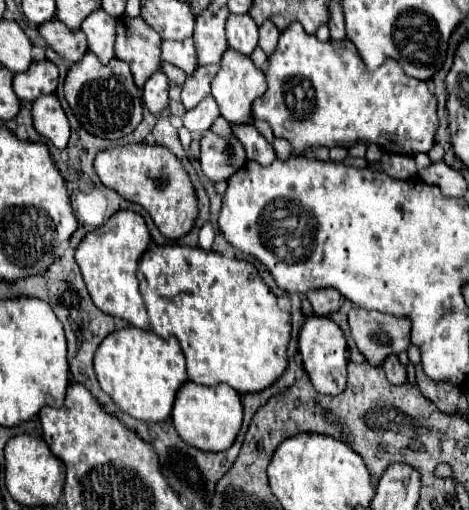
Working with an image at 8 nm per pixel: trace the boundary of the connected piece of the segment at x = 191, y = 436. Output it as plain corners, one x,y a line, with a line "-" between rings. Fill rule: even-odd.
188,380
180,386
176,394
172,420
174,420
176,432
186,444
192,444
194,448
208,450
208,452
228,450
242,426
242,396
228,384
200,386

